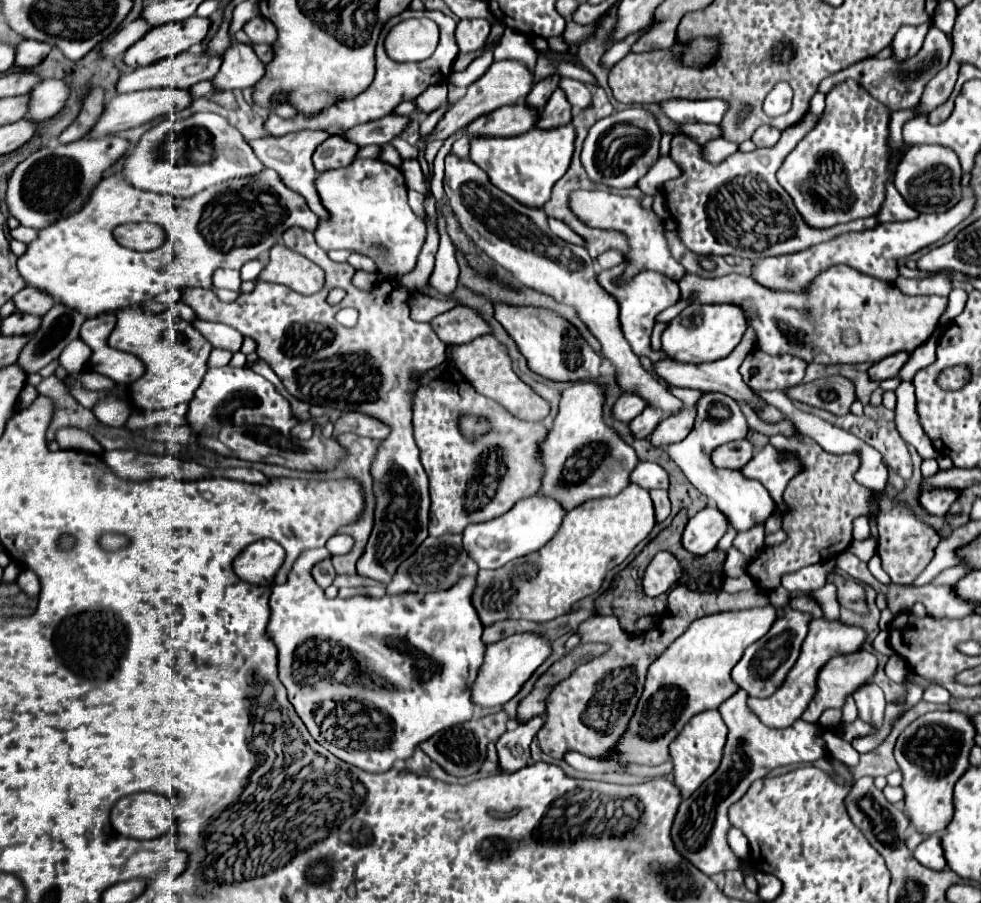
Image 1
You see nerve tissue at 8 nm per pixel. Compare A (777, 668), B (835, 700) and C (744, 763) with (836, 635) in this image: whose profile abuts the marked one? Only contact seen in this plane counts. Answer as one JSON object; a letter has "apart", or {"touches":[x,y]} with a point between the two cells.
{"A":{"touches":[795,661]},"B":{"touches":[818,674]},"C":{"touches":[767,725]}}

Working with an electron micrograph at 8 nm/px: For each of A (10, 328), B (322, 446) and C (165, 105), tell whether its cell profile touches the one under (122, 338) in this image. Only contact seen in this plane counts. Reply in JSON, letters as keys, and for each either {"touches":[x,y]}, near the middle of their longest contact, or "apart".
{"A":"apart","B":{"touches":[198,386]},"C":"apart"}

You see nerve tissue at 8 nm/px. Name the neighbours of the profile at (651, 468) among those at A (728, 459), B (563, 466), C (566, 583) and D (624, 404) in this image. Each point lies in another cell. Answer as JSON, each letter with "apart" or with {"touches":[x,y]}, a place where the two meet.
{"A":"apart","B":{"touches":[632,471]},"C":{"touches":[640,485]},"D":"apart"}

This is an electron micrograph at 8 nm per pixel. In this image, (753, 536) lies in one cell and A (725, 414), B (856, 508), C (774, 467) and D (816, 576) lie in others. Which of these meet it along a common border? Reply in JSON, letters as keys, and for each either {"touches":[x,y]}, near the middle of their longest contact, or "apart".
{"A":{"touches":[751,527]},"B":{"touches":[756,556]},"C":"apart","D":"apart"}

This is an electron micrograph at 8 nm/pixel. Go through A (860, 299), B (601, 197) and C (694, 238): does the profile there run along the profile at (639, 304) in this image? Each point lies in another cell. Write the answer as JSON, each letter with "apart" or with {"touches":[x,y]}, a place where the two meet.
{"A":{"touches":[679,289]},"B":{"touches":[639,273]},"C":"apart"}

